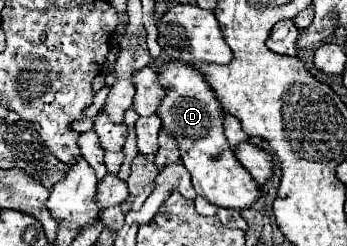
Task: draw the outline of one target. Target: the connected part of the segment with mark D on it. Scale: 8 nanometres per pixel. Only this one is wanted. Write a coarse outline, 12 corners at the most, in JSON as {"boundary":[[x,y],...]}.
{"boundary":[[166,58],[156,114],[196,194],[250,208],[260,188],[228,146],[206,76]]}

